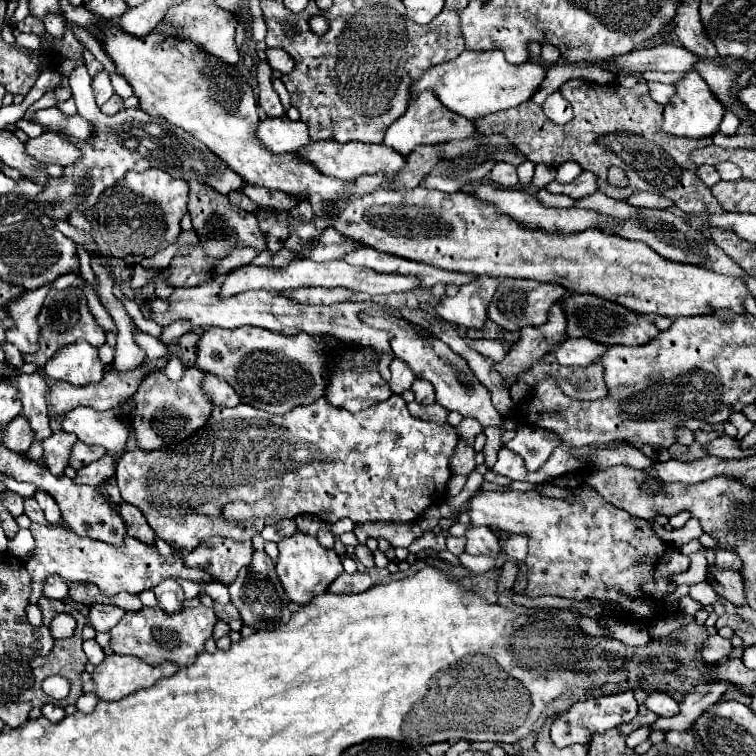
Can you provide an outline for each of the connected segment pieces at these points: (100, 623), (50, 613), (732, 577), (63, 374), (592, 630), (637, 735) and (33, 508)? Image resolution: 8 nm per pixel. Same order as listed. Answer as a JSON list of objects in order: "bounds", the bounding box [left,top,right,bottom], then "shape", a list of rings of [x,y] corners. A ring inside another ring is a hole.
[{"bounds":[89,604,125,632],"shape":[[[93,604],[89,608],[89,624],[97,630],[97,632],[109,632],[121,618],[123,618],[125,610],[117,608],[117,606],[109,606],[109,604]]]},{"bounds":[37,596,65,624],"shape":[[[45,596],[39,598],[37,606],[41,608],[41,612],[43,612],[43,622],[47,622],[47,624],[55,618],[55,614],[59,614],[59,612],[65,610],[65,604],[63,604],[61,600],[51,600],[51,598],[45,598]]]},{"bounds":[707,566,747,606],"shape":[[[711,566],[707,572],[707,582],[719,596],[733,602],[735,606],[747,604],[743,578],[737,570],[719,570],[717,566]]]},{"bounds":[43,340,105,386],"shape":[[[79,340],[71,346],[65,346],[55,358],[51,358],[43,372],[53,380],[71,382],[73,386],[87,386],[99,382],[105,374],[105,368],[97,358],[97,348]]]},{"bounds":[579,617,609,638],"shape":[[[583,617],[581,621],[579,622],[579,628],[581,628],[585,633],[591,635],[591,636],[597,636],[597,637],[605,637],[608,638],[609,632],[607,629],[602,629],[601,626],[599,626],[599,623],[591,618]]]},{"bounds":[628,725,651,749],"shape":[[[648,725],[633,731],[628,736],[628,747],[634,749],[640,743],[646,741],[651,733]]]},{"bounds":[25,498,49,526],"shape":[[[25,498],[25,514],[31,518],[31,522],[37,522],[37,524],[49,526],[49,522],[43,518],[43,512],[39,510],[35,498]]]}]

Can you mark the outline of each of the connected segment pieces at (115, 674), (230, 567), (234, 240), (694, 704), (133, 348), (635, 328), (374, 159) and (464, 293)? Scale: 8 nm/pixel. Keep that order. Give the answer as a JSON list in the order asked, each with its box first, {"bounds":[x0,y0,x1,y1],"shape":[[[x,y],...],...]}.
[{"bounds":[93,654,175,700],"shape":[[[111,654],[93,672],[93,680],[97,684],[95,694],[101,700],[121,700],[137,690],[153,686],[157,680],[167,678],[175,672],[175,662],[153,666],[135,656]]]},{"bounds":[183,538,251,584],"shape":[[[207,538],[207,542],[201,542],[197,550],[185,552],[183,560],[187,566],[199,566],[205,572],[209,572],[217,582],[231,584],[239,570],[251,562],[251,542],[235,542],[231,538]]]},{"bounds":[187,180,267,258],"shape":[[[191,180],[187,208],[191,214],[193,230],[197,232],[199,238],[203,238],[203,244],[207,244],[207,254],[211,254],[211,258],[225,258],[225,256],[229,256],[231,250],[237,250],[243,246],[255,248],[259,252],[267,250],[267,244],[265,244],[265,238],[263,238],[263,232],[259,228],[257,218],[253,214],[233,206],[227,196],[215,192],[211,186]]]},{"bounds":[653,680,739,730],"shape":[[[721,680],[721,682],[711,682],[711,684],[701,684],[693,690],[689,690],[683,698],[681,712],[671,718],[659,718],[653,724],[653,730],[689,730],[691,724],[701,716],[703,710],[713,706],[715,702],[721,700],[721,696],[729,690],[739,690],[733,682]]]},{"bounds":[91,258,145,372],"shape":[[[97,258],[91,260],[91,266],[93,266],[95,274],[99,276],[101,300],[105,304],[107,312],[113,316],[113,320],[117,324],[117,348],[115,348],[115,362],[113,362],[113,366],[119,372],[133,370],[133,368],[143,364],[145,352],[133,340],[133,324],[131,324],[129,314],[125,312],[121,302],[117,302],[117,298],[111,292],[111,288],[113,288],[111,268],[105,268]]]},{"bounds":[565,294,659,346],"shape":[[[569,294],[565,298],[565,316],[567,316],[567,336],[573,336],[573,338],[585,336],[607,346],[613,346],[613,344],[639,346],[639,344],[647,344],[659,334],[659,330],[647,316],[629,312],[627,308],[615,302],[609,302],[605,298],[591,296],[591,294]]]},{"bounds":[297,140,405,182],"shape":[[[319,140],[319,142],[309,142],[307,146],[303,146],[303,150],[297,150],[299,158],[307,158],[321,174],[327,174],[331,178],[339,178],[349,182],[351,178],[363,176],[363,174],[375,174],[375,172],[385,172],[385,178],[393,178],[397,174],[399,168],[403,168],[405,158],[383,146],[383,144],[363,144],[363,142],[347,142],[347,144],[339,144],[339,142],[331,142],[331,140]]]},{"bounds":[437,278,497,328],"shape":[[[477,278],[475,282],[459,288],[453,298],[443,296],[437,304],[437,314],[447,320],[455,322],[461,328],[481,328],[487,320],[487,306],[497,290],[495,278]]]}]

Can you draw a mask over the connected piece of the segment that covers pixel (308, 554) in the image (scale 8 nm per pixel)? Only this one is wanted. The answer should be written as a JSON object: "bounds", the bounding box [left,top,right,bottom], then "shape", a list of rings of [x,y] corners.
{"bounds":[277,532,343,604],"shape":[[[295,532],[289,538],[279,542],[279,560],[277,560],[277,576],[287,592],[287,596],[295,604],[309,604],[313,596],[327,592],[327,586],[343,572],[341,560],[333,550],[323,548],[315,536]]]}

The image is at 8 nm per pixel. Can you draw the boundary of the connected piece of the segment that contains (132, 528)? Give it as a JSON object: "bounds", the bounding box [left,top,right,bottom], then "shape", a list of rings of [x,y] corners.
{"bounds":[119,502,155,546],"shape":[[[121,502],[119,504],[119,512],[121,512],[121,516],[123,516],[125,524],[127,524],[127,534],[129,536],[133,536],[133,538],[137,538],[137,540],[141,540],[141,542],[145,542],[149,546],[155,544],[153,542],[155,532],[151,530],[151,526],[147,524],[147,520],[143,518],[143,514],[135,506],[131,506],[127,502]]]}

